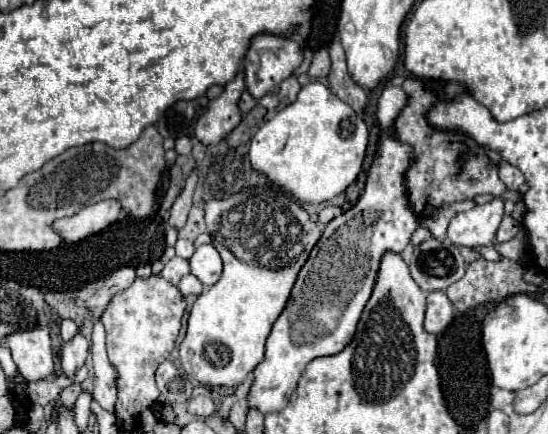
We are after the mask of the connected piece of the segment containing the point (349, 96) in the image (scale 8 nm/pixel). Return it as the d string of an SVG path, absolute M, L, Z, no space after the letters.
M334 40L330 44L330 74L328 74L328 82L330 82L330 90L340 96L340 100L344 100L348 106L354 108L354 112L362 114L366 104L368 104L368 96L364 92L364 88L360 88L348 74L346 70L346 56L342 50L342 44L338 40Z

